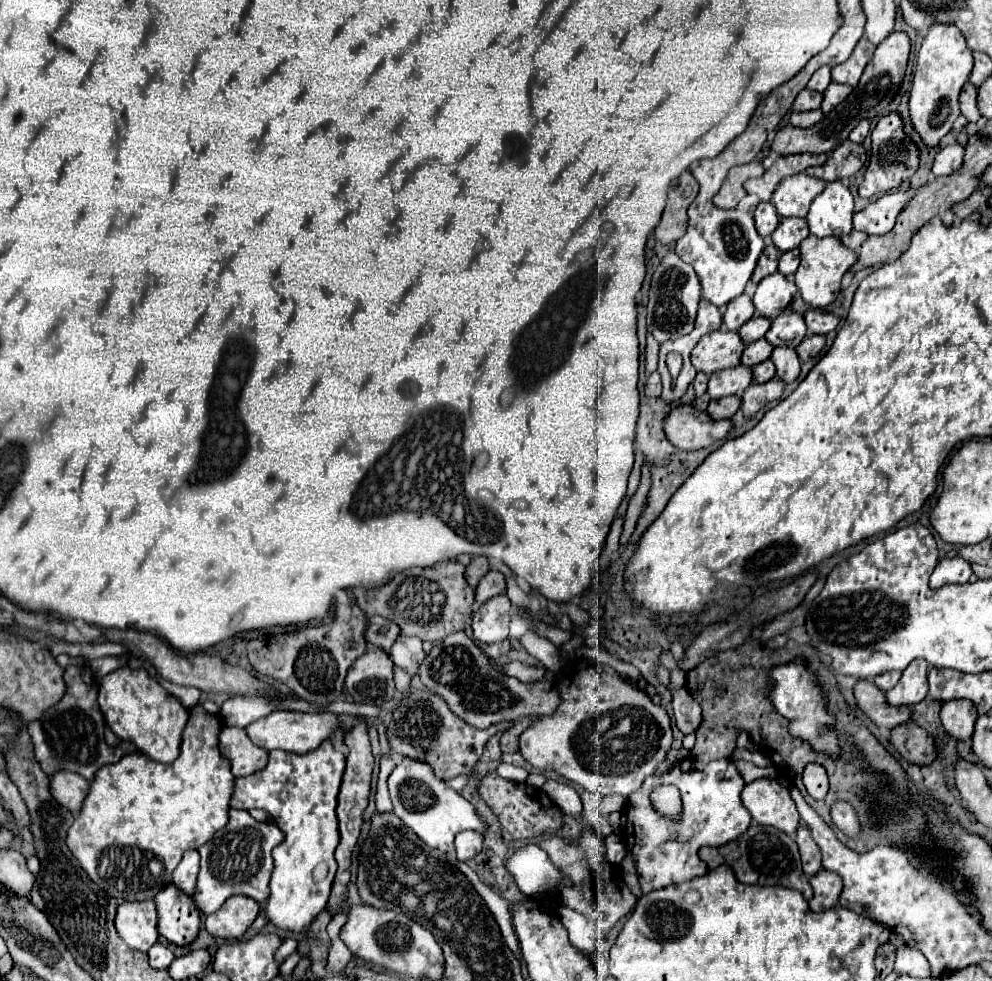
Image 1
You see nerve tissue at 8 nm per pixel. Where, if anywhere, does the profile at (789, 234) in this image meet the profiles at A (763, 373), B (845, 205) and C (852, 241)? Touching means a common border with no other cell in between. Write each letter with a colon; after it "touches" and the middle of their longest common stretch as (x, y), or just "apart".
A: apart
B: touches (807, 225)
C: apart

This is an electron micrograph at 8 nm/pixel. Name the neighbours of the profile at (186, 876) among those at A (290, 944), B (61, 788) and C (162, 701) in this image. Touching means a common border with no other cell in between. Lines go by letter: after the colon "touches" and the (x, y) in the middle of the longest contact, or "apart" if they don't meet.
A: apart
B: apart
C: apart

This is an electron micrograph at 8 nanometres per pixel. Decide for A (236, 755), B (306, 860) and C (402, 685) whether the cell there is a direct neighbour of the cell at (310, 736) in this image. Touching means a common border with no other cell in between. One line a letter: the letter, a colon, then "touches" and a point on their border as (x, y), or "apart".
A: touches (253, 742)
B: touches (299, 753)
C: apart

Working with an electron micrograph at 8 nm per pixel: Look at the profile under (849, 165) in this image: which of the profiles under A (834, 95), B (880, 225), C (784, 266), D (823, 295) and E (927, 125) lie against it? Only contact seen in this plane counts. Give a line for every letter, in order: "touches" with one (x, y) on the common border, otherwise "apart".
A: apart
B: apart
C: apart
D: apart
E: apart

